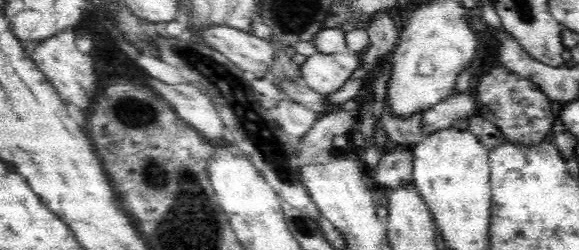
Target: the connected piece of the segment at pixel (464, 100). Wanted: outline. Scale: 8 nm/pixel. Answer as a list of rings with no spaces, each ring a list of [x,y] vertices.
[[[466,93],[454,95],[423,112],[422,126],[420,126],[422,135],[426,137],[440,132],[440,130],[452,128],[454,121],[458,121],[460,118],[470,121],[474,114],[482,116],[482,111],[483,109],[474,103],[472,96],[468,96]]]

